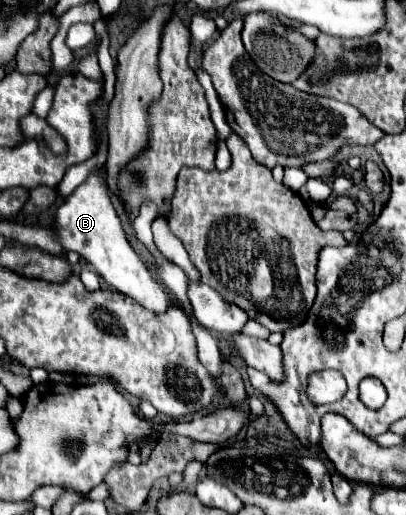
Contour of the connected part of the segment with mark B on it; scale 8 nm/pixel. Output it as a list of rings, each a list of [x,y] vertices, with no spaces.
[[[105,165],[95,167],[85,183],[81,183],[55,211],[55,223],[53,233],[57,243],[63,247],[63,251],[77,251],[81,257],[85,257],[97,273],[113,285],[113,289],[123,291],[125,295],[137,299],[141,305],[153,311],[165,311],[169,303],[175,303],[173,295],[169,295],[143,267],[139,257],[135,255],[133,247],[127,241],[125,227],[117,215],[117,209],[111,201],[109,187],[107,187],[107,171]]]

